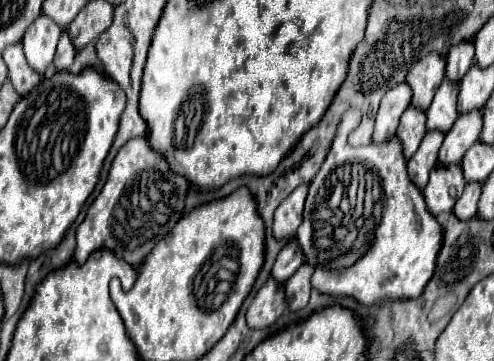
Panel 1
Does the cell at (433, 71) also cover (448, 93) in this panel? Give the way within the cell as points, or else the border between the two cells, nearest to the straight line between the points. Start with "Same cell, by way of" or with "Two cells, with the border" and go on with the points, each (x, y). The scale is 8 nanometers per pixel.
Two cells, with the border (426, 112), (436, 96), (436, 91), (438, 91), (445, 78)

